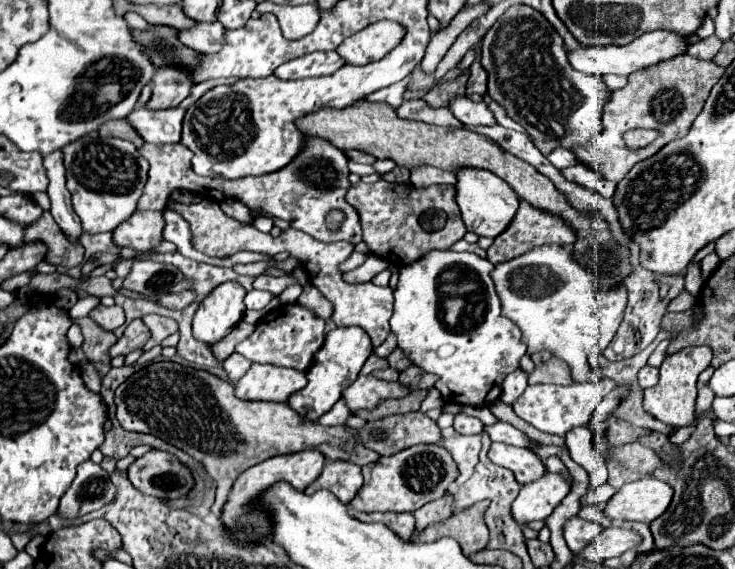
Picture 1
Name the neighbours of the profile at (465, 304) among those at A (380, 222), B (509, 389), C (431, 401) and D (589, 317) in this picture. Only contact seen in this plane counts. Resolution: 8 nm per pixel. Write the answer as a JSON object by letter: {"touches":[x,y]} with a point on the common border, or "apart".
{"A":{"touches":[424,255]},"B":{"touches":[503,379]},"C":{"touches":[440,393]},"D":{"touches":[502,312]}}

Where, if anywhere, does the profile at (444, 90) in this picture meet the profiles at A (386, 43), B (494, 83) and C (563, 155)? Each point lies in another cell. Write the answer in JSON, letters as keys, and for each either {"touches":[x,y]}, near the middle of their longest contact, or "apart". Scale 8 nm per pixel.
{"A":"apart","B":"apart","C":"apart"}

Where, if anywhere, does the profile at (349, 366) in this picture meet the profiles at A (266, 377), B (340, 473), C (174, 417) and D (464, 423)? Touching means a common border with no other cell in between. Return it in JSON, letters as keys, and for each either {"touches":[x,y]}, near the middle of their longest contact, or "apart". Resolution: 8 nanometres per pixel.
{"A":{"touches":[299,390]},"B":"apart","C":{"touches":[300,413]},"D":"apart"}

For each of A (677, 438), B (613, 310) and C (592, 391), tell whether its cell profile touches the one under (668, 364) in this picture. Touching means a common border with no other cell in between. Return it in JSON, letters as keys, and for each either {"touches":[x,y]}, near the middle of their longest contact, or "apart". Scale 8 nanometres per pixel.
{"A":{"touches":[685,426]},"B":"apart","C":"apart"}

